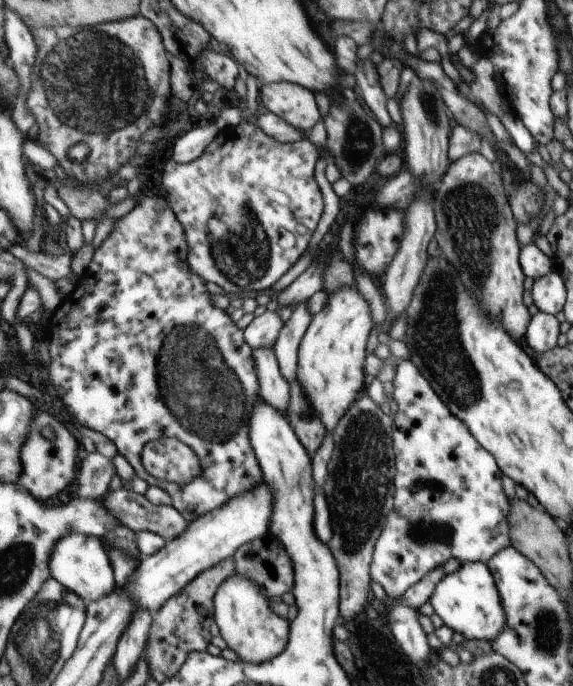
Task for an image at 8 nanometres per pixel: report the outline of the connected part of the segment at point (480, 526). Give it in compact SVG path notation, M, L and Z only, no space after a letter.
M399 360L396 366L396 373L394 374L392 382L387 386L389 393L392 395L393 411L395 417L392 426L392 442L395 458L396 474L394 478L394 492L393 492L393 506L386 516L386 520L381 525L382 532L373 550L373 560L371 561L370 573L371 580L376 582L385 591L389 601L397 601L403 596L403 593L412 589L413 585L425 576L430 570L441 567L442 564L455 558L460 564L463 563L483 563L499 550L506 549L511 546L511 536L509 534L509 526L507 516L509 515L509 504L507 498L503 496L501 490L501 472L497 470L497 460L493 460L494 455L487 451L472 435L465 423L455 418L455 415L450 413L450 409L443 403L442 398L430 386L427 378L417 370L417 367L411 361Z

